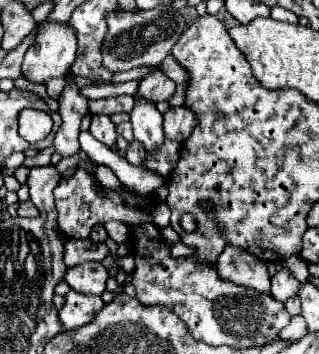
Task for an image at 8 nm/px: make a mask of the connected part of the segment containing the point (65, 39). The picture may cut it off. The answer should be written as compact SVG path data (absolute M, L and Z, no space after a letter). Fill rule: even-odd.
M37 23L33 47L23 59L23 75L33 83L45 83L53 77L63 77L77 57L75 31L67 23Z

